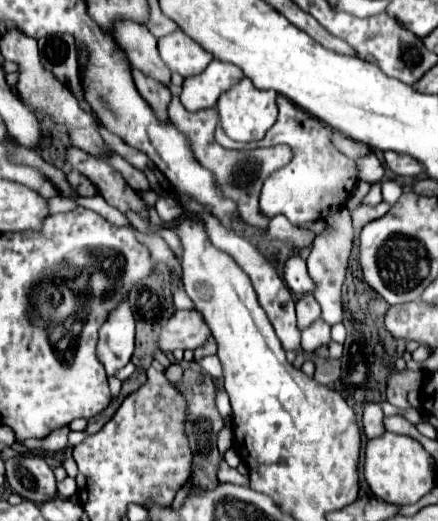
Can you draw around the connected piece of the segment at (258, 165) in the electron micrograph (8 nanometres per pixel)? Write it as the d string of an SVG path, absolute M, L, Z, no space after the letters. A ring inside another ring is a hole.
M173 96L171 104L169 104L169 120L181 134L187 136L195 160L215 176L215 184L219 184L219 190L223 192L223 196L237 204L239 216L245 222L263 228L269 224L269 220L265 220L259 214L261 186L273 172L277 172L279 168L283 168L291 162L293 152L285 144L277 144L277 146L269 146L269 148L255 148L255 150L227 150L221 144L217 144L213 138L217 118L219 116L217 116L215 108L207 108L207 110L199 110L199 112L185 110L177 96Z

